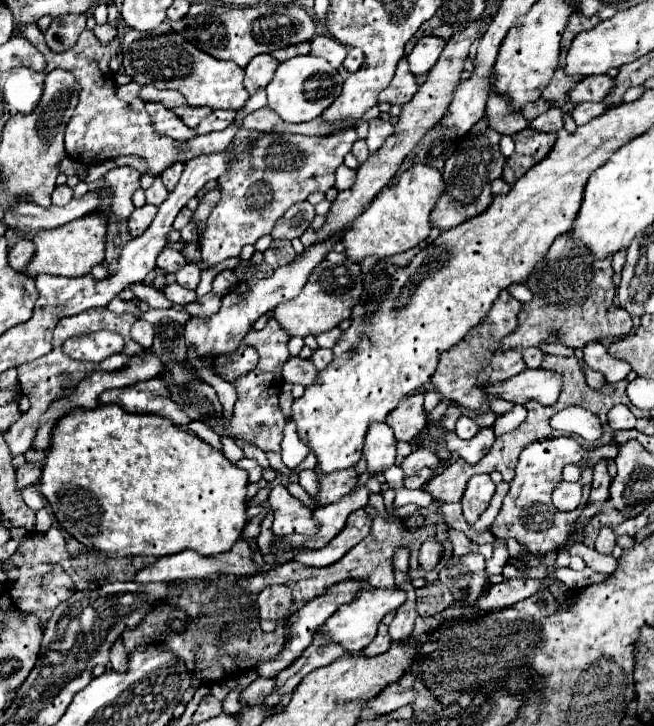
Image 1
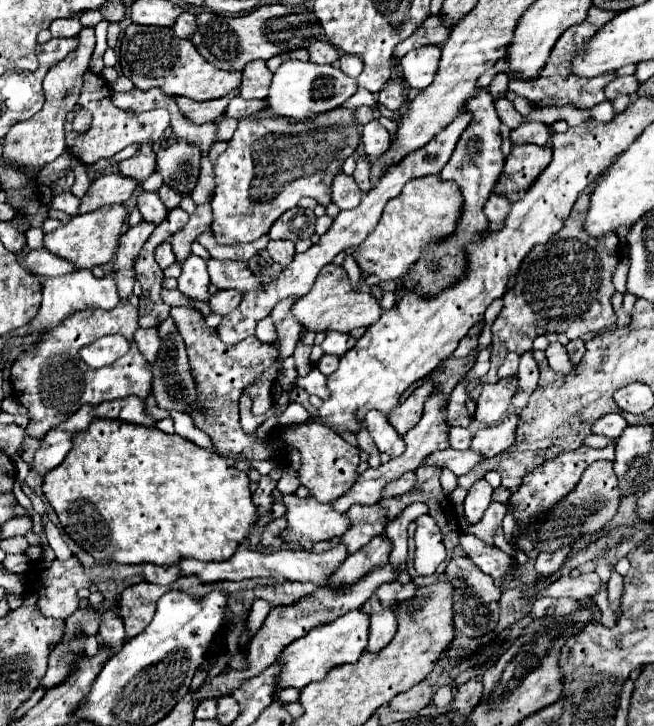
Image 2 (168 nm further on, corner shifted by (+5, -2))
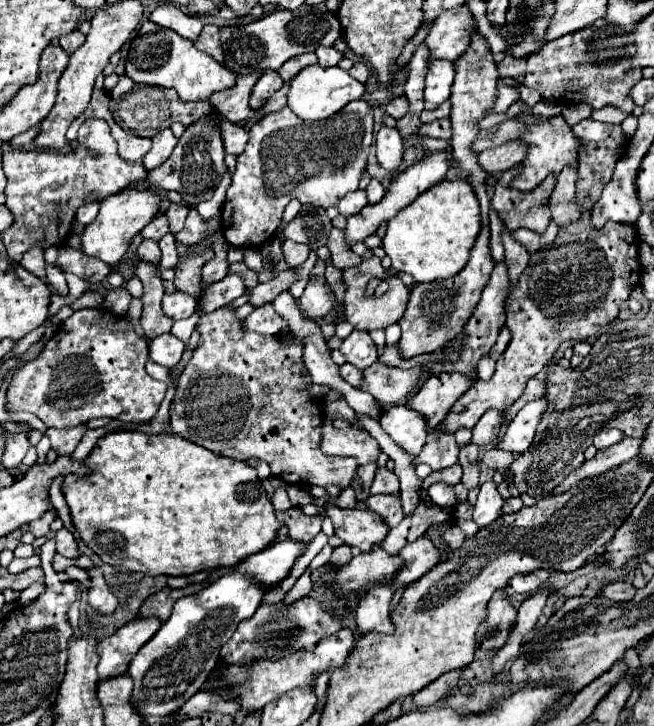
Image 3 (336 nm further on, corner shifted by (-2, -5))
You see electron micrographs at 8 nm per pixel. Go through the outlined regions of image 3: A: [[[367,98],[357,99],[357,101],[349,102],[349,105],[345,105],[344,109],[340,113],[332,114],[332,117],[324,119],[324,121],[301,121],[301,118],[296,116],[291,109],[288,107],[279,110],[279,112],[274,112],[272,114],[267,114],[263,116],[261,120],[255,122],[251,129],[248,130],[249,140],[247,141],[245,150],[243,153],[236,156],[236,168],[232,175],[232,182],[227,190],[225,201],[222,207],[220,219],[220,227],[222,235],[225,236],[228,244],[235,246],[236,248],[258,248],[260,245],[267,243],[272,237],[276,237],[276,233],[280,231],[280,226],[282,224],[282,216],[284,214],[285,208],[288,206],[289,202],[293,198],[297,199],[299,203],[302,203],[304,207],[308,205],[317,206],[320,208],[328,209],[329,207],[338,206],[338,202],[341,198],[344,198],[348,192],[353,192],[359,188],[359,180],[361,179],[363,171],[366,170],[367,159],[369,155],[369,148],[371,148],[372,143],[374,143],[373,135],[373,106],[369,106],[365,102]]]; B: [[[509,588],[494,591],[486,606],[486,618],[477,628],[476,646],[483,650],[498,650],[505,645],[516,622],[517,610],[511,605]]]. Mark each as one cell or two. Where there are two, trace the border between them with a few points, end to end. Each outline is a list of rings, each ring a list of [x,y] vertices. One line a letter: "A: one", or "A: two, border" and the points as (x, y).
A: one
B: one

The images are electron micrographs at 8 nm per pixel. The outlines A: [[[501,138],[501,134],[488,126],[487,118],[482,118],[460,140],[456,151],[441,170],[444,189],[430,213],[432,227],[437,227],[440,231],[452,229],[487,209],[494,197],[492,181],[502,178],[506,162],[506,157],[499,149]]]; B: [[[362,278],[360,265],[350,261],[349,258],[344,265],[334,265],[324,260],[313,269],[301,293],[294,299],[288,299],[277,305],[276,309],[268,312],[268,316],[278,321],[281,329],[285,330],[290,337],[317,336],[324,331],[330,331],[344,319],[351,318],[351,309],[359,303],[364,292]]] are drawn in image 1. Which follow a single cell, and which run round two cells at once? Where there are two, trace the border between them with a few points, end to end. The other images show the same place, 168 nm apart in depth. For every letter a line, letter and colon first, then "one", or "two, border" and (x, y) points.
A: one
B: one

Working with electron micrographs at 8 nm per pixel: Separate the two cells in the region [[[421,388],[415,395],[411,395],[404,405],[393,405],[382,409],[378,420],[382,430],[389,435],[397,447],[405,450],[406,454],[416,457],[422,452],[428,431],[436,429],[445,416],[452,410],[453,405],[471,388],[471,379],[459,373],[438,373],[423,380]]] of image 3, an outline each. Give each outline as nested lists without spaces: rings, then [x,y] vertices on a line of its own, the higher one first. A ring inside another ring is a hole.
[[[438,373],[423,380],[421,388],[406,400],[409,410],[425,417],[428,429],[436,429],[453,405],[471,388],[471,379],[459,373]]]
[[[405,404],[393,405],[382,409],[378,422],[397,447],[414,457],[420,455],[429,431],[422,414],[409,410]]]

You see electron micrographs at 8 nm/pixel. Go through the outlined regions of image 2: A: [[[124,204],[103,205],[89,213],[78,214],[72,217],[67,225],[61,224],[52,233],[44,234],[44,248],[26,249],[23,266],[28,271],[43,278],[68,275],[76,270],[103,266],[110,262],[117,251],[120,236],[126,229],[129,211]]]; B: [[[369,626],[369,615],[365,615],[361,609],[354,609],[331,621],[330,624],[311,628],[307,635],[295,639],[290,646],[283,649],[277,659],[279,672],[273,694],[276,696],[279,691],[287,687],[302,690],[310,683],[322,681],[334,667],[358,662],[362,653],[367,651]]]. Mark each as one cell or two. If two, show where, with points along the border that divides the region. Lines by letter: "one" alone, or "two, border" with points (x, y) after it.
A: two, border (44, 248), (70, 261), (77, 269)
B: one

